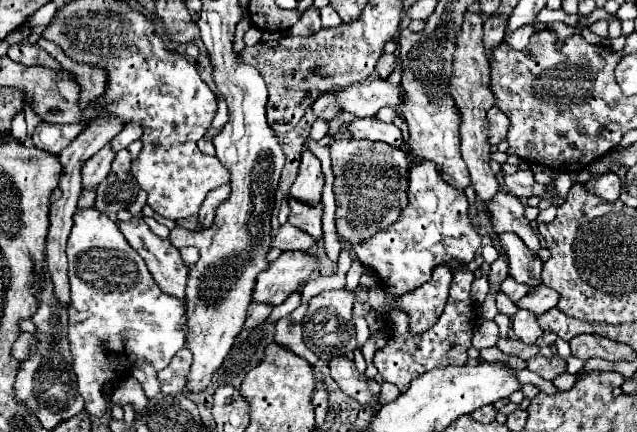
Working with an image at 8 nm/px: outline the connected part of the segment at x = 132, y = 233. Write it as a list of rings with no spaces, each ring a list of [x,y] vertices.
[[[131,218],[129,222],[121,222],[117,220],[117,226],[121,230],[121,234],[127,238],[127,242],[139,252],[139,256],[145,260],[147,264],[147,270],[149,274],[153,276],[153,280],[157,282],[157,286],[165,292],[165,294],[173,294],[177,296],[183,304],[185,304],[185,282],[187,282],[187,264],[183,262],[179,250],[169,242],[169,240],[163,240],[159,236],[155,236],[149,226],[143,222],[143,218]]]

